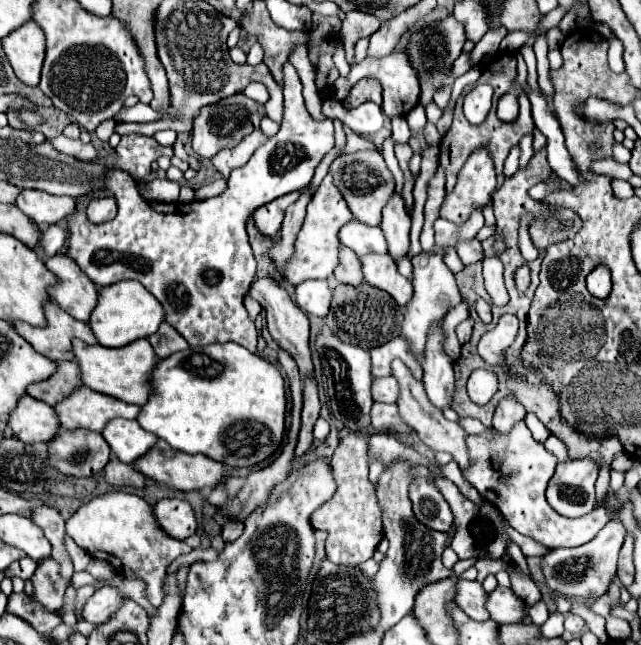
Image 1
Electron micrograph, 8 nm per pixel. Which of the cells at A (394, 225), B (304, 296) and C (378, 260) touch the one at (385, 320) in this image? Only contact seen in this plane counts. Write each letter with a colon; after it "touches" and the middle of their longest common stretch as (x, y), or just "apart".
A: apart
B: touches (330, 301)
C: touches (385, 291)

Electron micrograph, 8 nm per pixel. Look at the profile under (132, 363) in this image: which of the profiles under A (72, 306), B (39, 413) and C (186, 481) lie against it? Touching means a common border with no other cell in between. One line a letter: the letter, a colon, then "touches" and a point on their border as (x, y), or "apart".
A: apart
B: apart
C: apart

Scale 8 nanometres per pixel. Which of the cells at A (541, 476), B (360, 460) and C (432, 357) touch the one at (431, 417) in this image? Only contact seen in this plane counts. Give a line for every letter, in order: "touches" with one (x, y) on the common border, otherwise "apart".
A: touches (469, 455)
B: apart
C: touches (428, 397)

